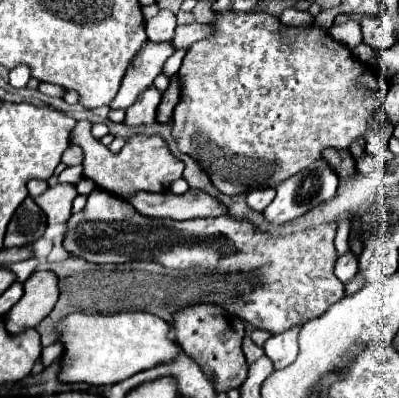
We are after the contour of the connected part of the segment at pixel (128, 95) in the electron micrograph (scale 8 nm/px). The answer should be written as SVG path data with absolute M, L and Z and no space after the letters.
M146 41L146 45L142 45L142 49L138 51L138 57L130 61L130 69L126 69L120 91L110 103L110 107L128 109L136 101L136 97L152 85L152 81L162 71L162 65L172 53L174 49L170 49L170 41L164 41L164 43Z

